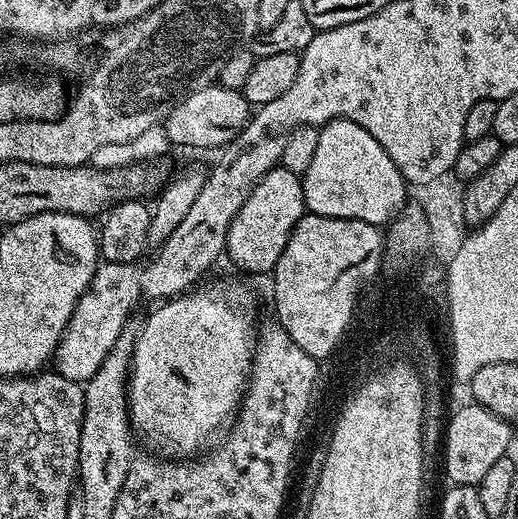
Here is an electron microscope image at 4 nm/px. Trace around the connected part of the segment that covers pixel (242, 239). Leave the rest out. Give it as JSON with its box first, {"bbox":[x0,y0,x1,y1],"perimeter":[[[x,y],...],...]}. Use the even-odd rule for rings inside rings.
{"bbox":[225,164,307,275],"perimeter":[[[279,164],[254,185],[240,212],[236,212],[228,228],[225,253],[228,258],[230,254],[231,260],[240,269],[250,274],[269,275],[276,260],[280,260],[280,252],[284,252],[284,244],[288,244],[288,236],[292,236],[292,228],[296,228],[305,213],[307,209],[301,177]]]}

